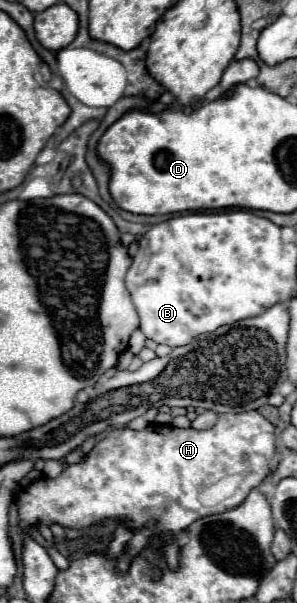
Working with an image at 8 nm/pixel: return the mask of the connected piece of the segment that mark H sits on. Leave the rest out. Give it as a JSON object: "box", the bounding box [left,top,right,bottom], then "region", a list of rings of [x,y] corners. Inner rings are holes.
{"box":[16,412,276,544],"region":[[[242,412],[242,414],[220,414],[218,422],[208,430],[194,428],[174,428],[162,424],[150,424],[144,430],[112,430],[106,434],[92,452],[78,464],[70,464],[56,478],[40,478],[26,486],[18,496],[16,504],[20,510],[20,522],[24,530],[38,524],[62,524],[70,528],[84,528],[104,518],[124,518],[128,524],[138,530],[148,520],[156,520],[156,532],[162,536],[164,544],[170,540],[168,534],[178,534],[196,522],[202,514],[200,496],[214,484],[222,480],[232,480],[236,486],[252,474],[252,488],[262,484],[262,480],[270,474],[276,454],[276,428],[258,412]]]}

